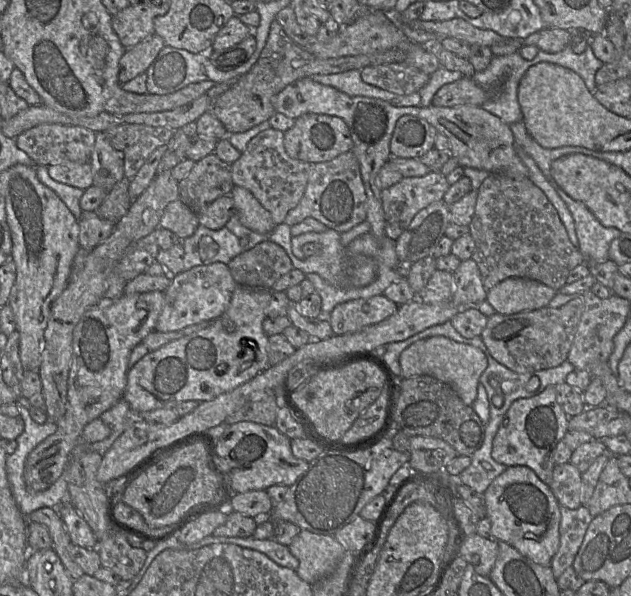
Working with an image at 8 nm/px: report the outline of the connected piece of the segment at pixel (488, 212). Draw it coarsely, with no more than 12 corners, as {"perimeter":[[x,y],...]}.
{"perimeter":[[490,174],[468,227],[486,291],[585,264],[529,178]]}

